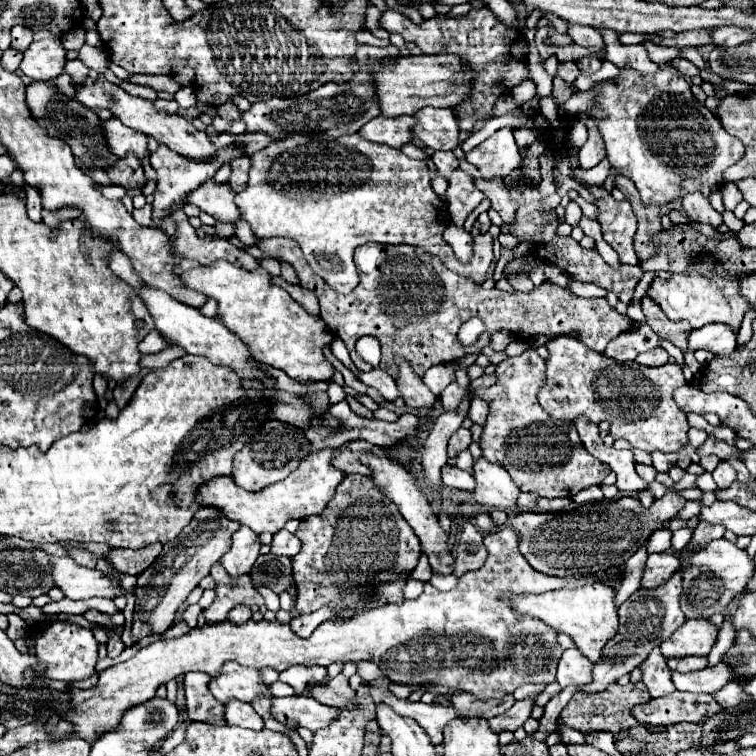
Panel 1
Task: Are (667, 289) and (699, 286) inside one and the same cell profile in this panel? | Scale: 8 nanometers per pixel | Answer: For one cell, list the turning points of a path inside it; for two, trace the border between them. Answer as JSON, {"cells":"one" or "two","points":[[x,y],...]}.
{"cells":"one","points":[[683,295]]}

